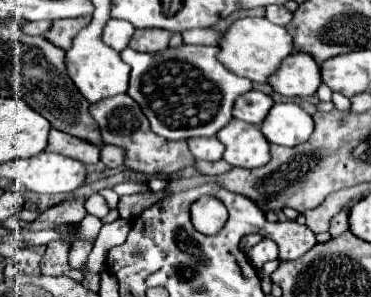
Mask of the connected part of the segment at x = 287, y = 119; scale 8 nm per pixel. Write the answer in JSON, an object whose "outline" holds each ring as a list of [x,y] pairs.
{"outline":[[[277,103],[267,119],[261,123],[261,131],[269,143],[295,147],[305,143],[315,129],[313,117],[297,103]]]}

